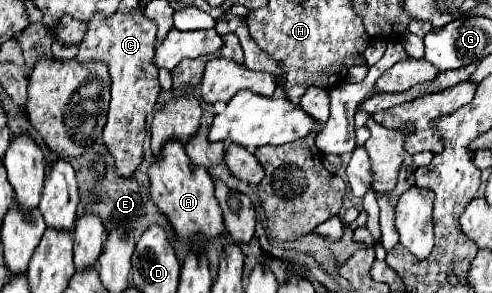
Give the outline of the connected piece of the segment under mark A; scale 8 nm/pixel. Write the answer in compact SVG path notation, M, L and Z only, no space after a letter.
M169 139L161 147L161 159L153 159L149 167L149 191L161 213L167 215L181 241L191 241L193 233L203 233L207 239L225 233L221 207L213 193L213 179L205 167L193 165L179 139Z

